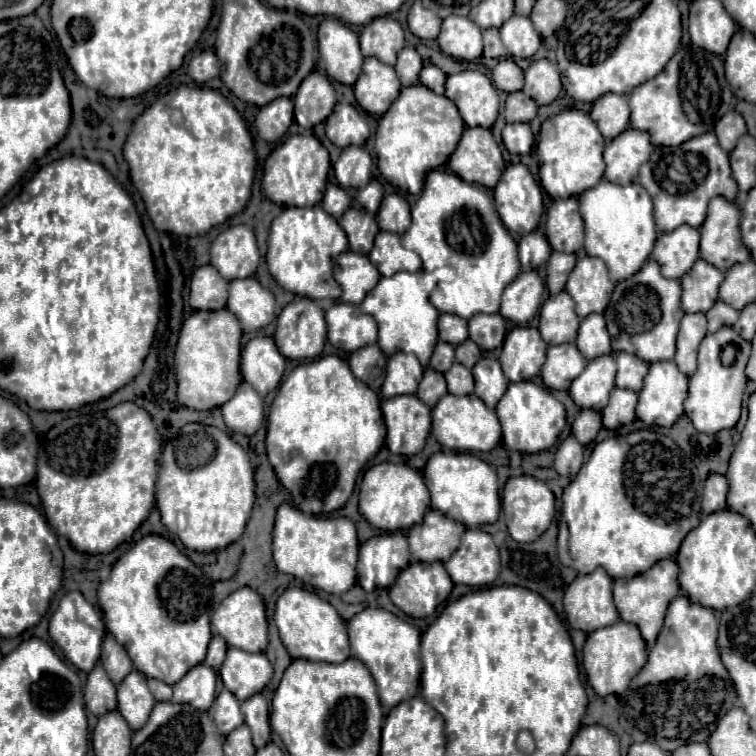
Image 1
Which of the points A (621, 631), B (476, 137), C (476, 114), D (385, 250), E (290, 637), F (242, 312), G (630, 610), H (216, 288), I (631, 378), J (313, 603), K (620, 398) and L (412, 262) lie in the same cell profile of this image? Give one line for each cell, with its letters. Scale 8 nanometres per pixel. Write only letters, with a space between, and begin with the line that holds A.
A
B
C
D L
E J
F
G
H
I
K

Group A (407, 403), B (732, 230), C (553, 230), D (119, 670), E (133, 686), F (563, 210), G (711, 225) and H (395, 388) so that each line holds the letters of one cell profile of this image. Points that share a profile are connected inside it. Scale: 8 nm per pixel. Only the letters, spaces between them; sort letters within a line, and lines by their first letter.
A
B G
C F
D
E
H

